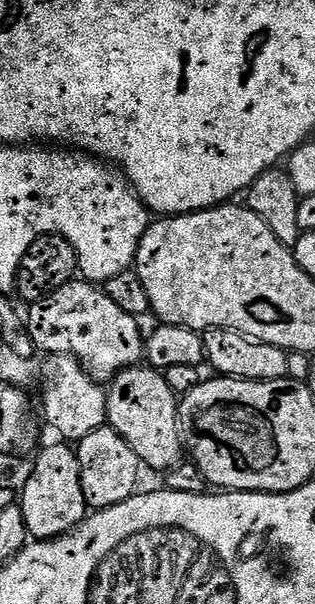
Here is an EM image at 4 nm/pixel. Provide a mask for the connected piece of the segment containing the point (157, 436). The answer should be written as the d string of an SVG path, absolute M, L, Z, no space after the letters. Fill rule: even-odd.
M146 364L130 366L111 379L106 393L106 425L123 437L146 469L171 470L185 458L185 443L179 432L180 399L169 388L166 373Z

